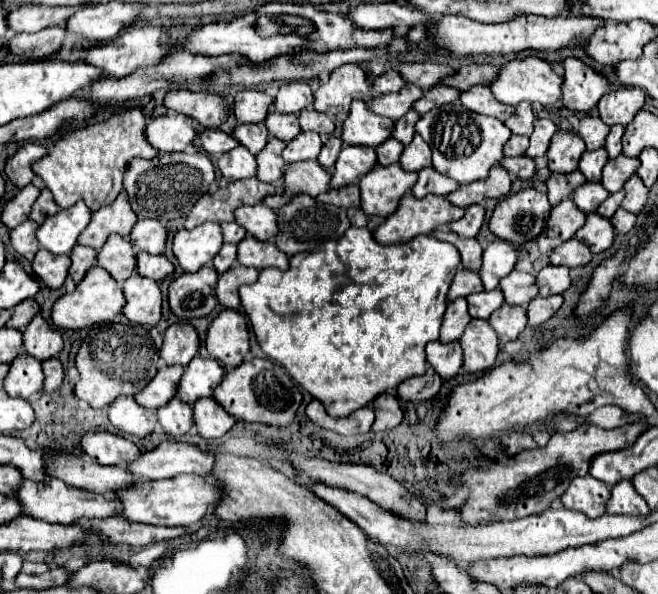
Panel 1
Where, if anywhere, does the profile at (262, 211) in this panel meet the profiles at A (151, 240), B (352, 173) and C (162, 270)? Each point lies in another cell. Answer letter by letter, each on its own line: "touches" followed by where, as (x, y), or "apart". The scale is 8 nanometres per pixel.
A: apart
B: apart
C: apart

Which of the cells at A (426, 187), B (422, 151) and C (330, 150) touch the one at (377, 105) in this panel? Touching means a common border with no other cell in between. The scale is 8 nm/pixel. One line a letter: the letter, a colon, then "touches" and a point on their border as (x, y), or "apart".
A: apart
B: apart
C: apart

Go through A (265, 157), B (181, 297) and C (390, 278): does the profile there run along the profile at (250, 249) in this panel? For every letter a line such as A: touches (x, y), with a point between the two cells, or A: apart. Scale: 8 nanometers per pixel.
A: apart
B: apart
C: touches (276, 267)

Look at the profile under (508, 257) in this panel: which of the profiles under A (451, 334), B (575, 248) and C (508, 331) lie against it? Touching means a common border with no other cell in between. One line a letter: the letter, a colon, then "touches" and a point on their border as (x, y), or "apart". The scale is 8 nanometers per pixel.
A: apart
B: apart
C: apart

